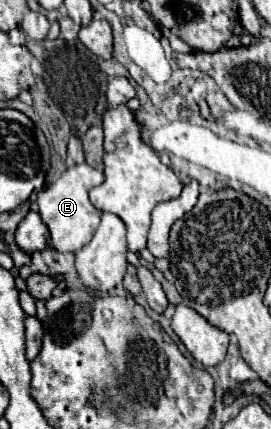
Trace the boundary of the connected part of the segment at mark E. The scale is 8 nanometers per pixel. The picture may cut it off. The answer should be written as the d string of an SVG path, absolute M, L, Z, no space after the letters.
M77 164L73 168L67 168L55 184L51 184L43 192L39 192L39 196L37 196L39 214L51 232L51 244L55 250L77 252L93 238L93 232L99 226L101 212L91 204L87 194L91 188L99 186L103 180L105 180L105 176L101 170L95 170L89 164Z

